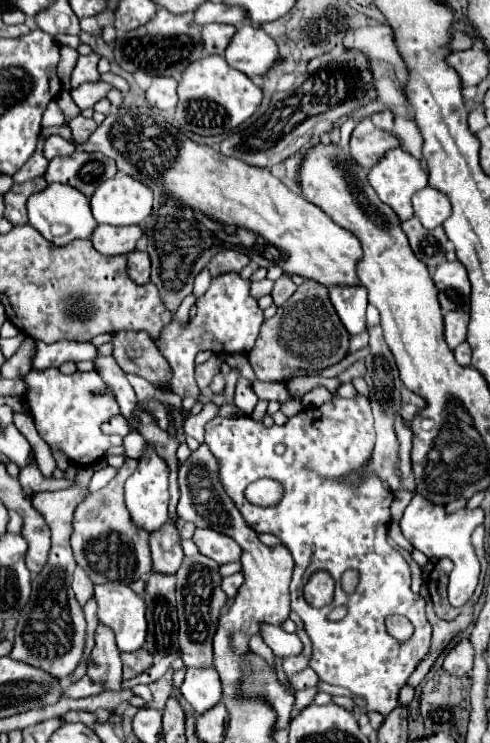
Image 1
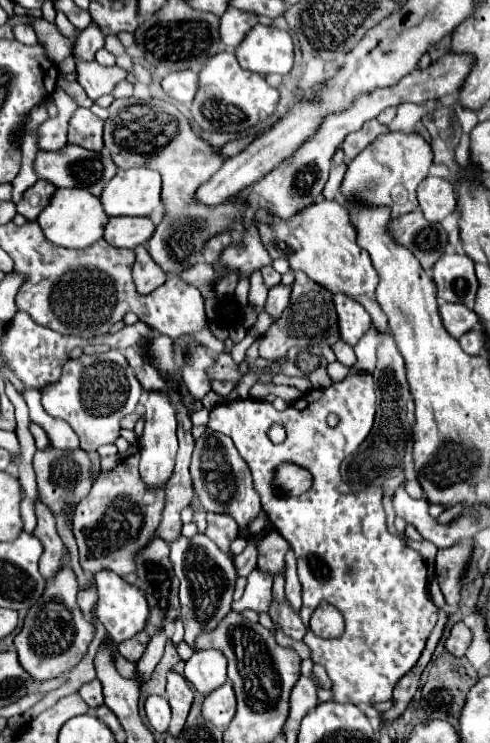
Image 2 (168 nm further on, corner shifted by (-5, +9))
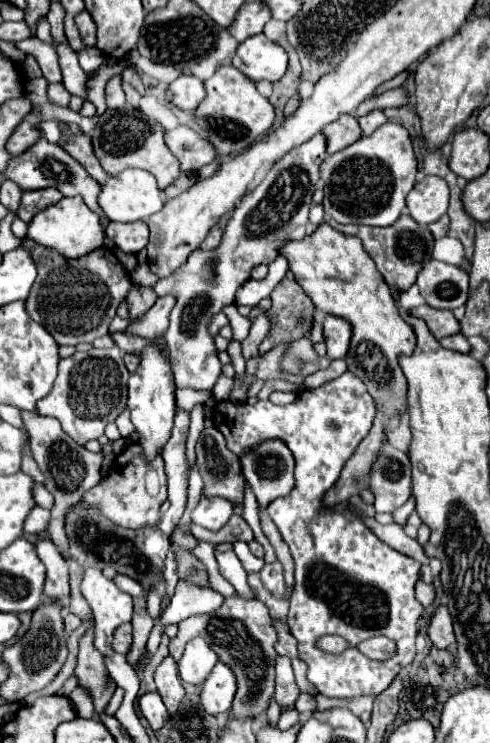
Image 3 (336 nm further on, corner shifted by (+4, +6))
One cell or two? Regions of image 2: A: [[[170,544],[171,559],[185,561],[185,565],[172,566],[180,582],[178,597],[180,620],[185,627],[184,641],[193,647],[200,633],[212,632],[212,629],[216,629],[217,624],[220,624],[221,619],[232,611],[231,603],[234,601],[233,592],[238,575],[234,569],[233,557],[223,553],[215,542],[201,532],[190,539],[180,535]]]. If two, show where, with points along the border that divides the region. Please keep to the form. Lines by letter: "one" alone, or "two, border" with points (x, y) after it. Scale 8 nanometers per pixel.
A: one

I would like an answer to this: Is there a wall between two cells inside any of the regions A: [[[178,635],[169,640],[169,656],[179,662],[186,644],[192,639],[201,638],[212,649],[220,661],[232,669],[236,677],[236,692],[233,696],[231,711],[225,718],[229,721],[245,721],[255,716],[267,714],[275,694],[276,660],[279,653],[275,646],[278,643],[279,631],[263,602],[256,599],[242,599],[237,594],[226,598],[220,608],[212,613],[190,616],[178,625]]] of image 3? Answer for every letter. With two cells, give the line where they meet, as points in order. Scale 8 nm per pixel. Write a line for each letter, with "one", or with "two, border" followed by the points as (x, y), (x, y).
A: one

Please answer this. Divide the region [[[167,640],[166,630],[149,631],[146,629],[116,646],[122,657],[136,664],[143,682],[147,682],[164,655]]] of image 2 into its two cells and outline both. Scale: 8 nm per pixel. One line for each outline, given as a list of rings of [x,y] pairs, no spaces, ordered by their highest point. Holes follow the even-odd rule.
[[[149,629],[142,630],[142,632],[136,633],[136,636],[131,637],[131,639],[116,644],[119,654],[125,657],[126,660],[132,661],[133,664],[137,664],[143,652],[145,652],[147,644],[149,644],[150,634],[151,631]]]
[[[166,630],[151,631],[149,644],[147,644],[145,652],[143,652],[141,659],[136,664],[136,668],[140,670],[143,682],[149,681],[153,670],[164,655],[167,640]]]

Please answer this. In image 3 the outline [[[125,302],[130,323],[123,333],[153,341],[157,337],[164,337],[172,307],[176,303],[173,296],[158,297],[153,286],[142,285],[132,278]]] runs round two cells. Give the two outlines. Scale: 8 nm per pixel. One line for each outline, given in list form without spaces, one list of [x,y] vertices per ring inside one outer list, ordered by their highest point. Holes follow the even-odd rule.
[[[132,278],[128,295],[125,298],[129,310],[129,320],[136,320],[137,317],[145,314],[158,298],[153,286],[142,285]]]
[[[173,296],[159,297],[145,314],[130,321],[123,333],[153,341],[157,337],[164,337],[164,333],[169,327],[169,317],[175,303],[176,299]]]

